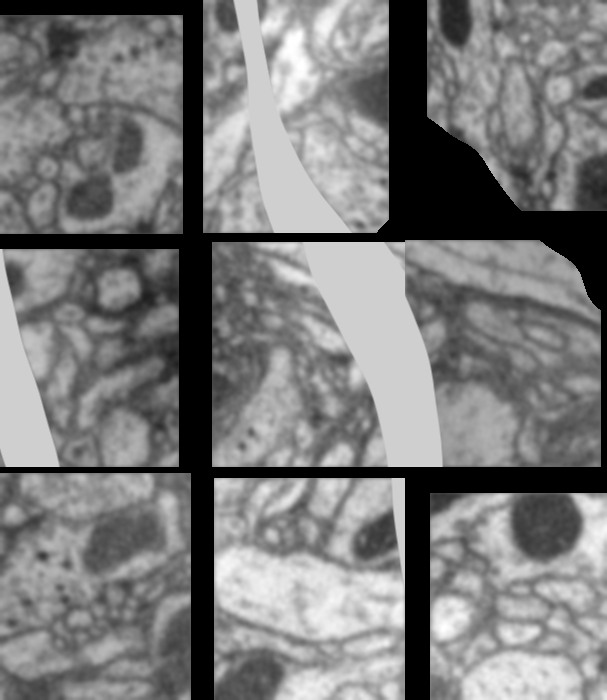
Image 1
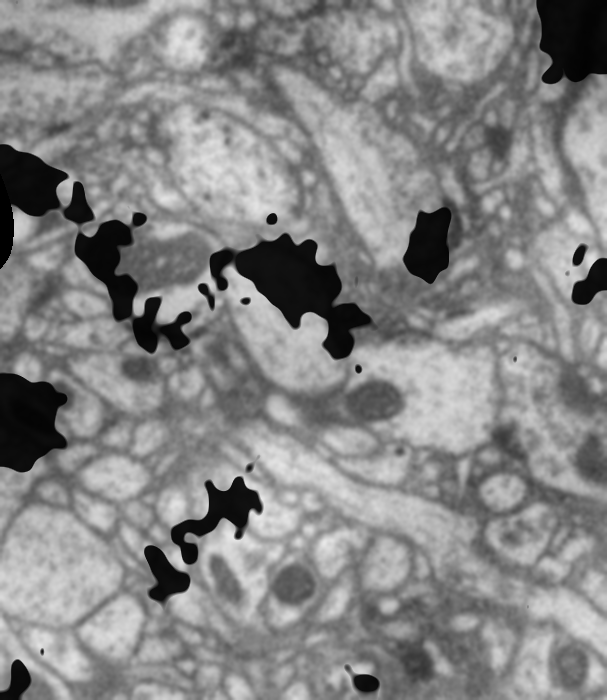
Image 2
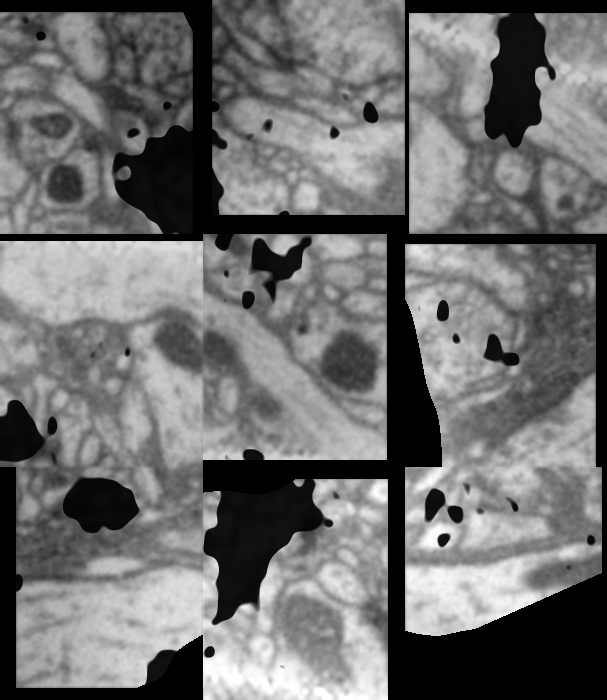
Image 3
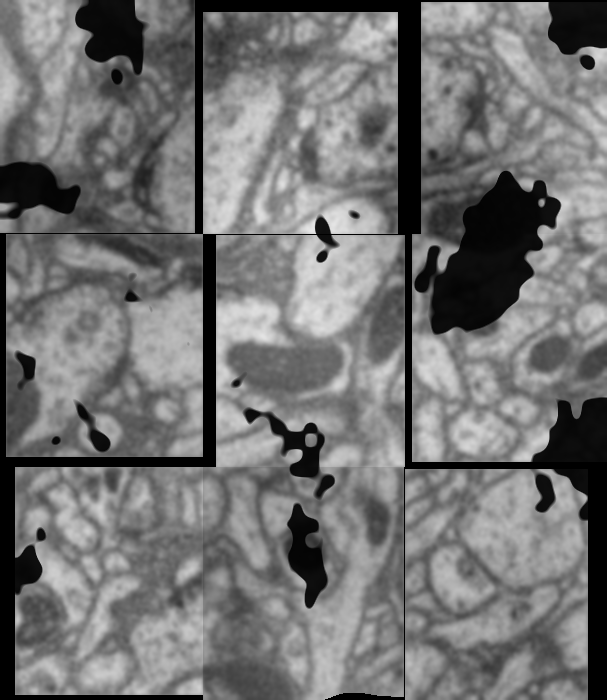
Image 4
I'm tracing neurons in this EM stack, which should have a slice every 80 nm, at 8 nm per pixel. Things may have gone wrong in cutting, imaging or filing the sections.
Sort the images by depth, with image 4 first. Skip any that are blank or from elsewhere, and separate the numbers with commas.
4, 2, 3, 1

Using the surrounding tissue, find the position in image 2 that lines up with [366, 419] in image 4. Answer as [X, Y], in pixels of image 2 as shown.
[249, 459]

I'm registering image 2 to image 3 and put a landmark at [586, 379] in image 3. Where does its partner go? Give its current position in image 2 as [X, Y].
[556, 121]

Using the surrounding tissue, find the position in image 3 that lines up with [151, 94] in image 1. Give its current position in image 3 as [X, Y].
[398, 15]

